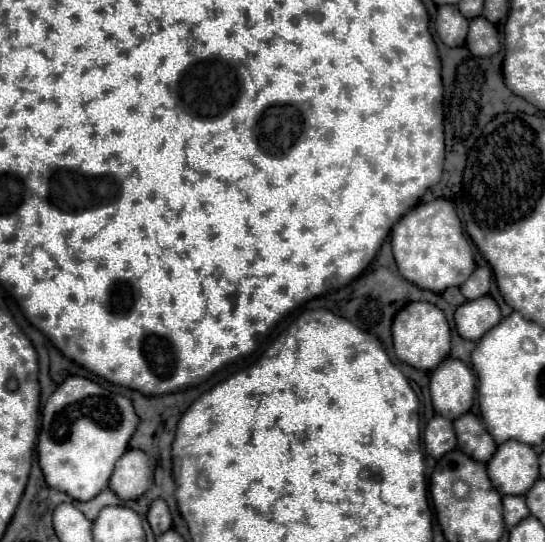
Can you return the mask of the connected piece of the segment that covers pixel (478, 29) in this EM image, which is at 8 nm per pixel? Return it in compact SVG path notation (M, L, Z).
M483 17L471 19L469 33L467 33L467 47L477 57L491 57L491 55L495 55L501 49L497 29Z

